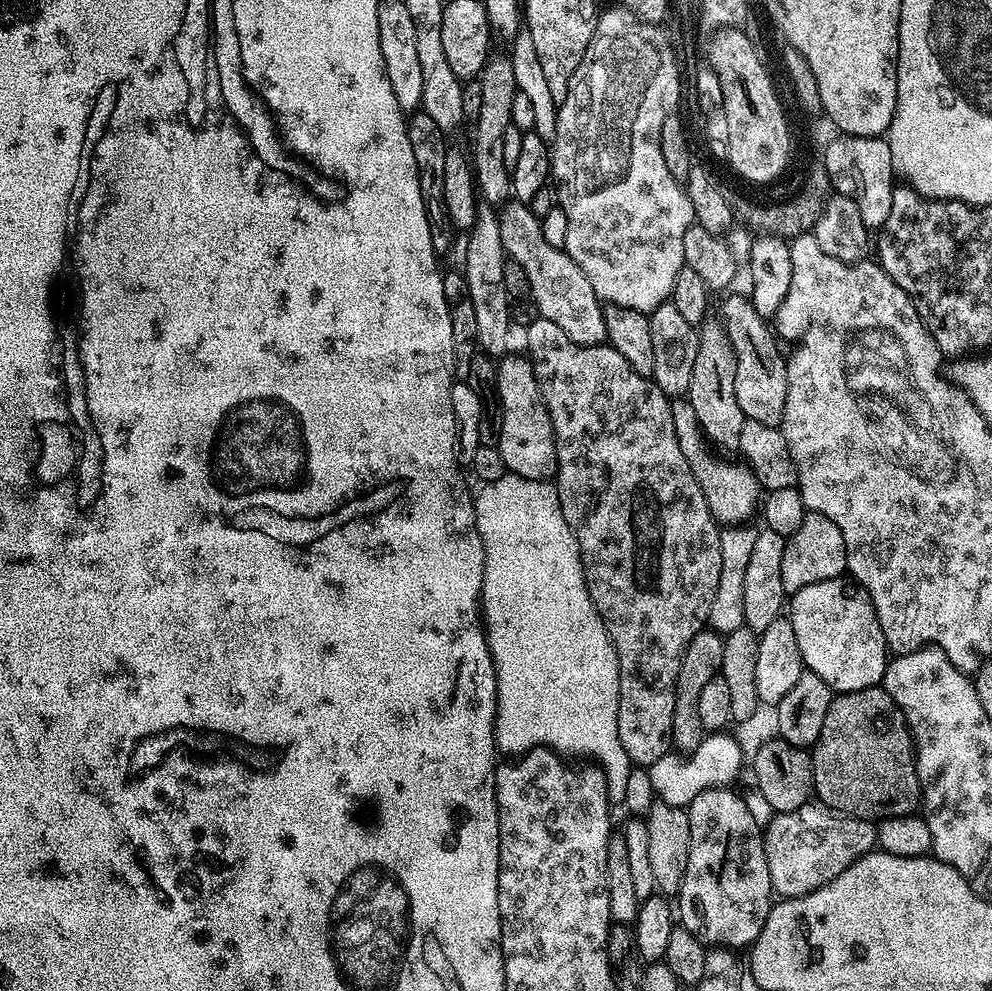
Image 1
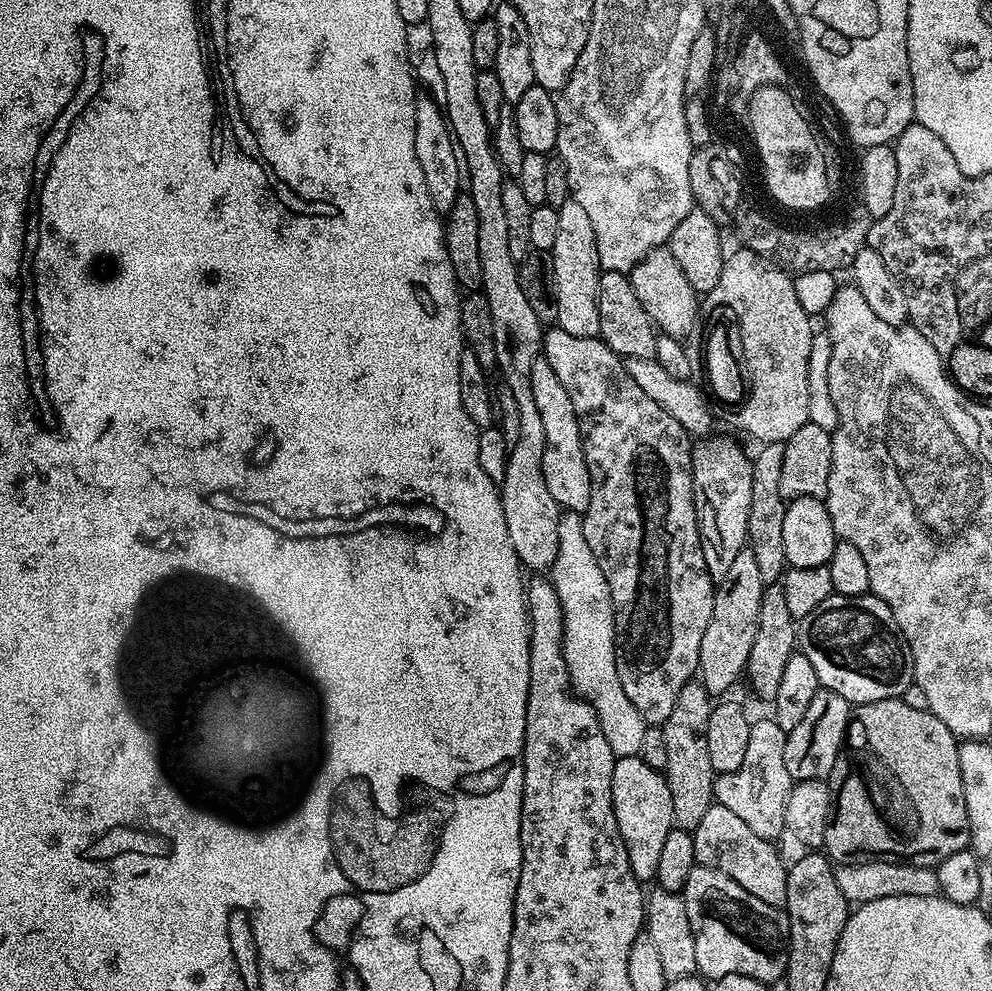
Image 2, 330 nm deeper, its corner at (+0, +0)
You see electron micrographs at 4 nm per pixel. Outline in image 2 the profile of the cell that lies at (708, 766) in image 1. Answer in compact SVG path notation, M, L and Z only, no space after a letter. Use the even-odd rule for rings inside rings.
M775 719L756 720L750 730L750 746L746 746L746 758L742 758L742 766L733 772L722 772L715 777L716 791L714 793L715 803L726 806L758 834L758 838L779 841L779 836L785 835L784 819L786 818L786 798L790 798L790 790L793 780L790 778L790 770L786 770L786 734L776 725Z

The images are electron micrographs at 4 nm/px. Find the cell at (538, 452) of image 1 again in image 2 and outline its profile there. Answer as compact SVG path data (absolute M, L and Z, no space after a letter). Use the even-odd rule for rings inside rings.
M542 358L536 360L530 370L530 390L534 390L534 406L538 406L538 414L542 414L542 427L546 429L546 450L542 454L542 474L546 474L546 487L561 510L583 514L590 506L590 470L586 466L574 402L570 402L570 394L566 394L562 382L558 382L554 370L550 370L550 362Z

